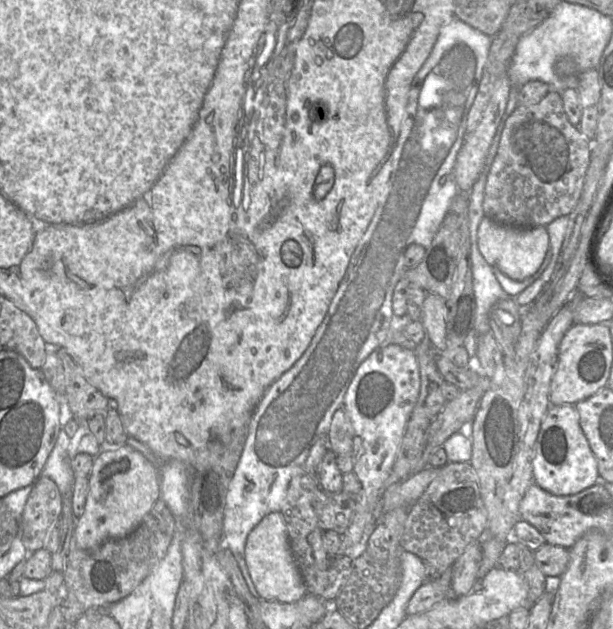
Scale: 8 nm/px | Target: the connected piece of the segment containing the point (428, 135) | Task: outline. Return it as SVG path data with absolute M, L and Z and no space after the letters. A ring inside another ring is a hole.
M455 17L441 29L431 54L413 80L389 182L380 195L379 205L367 230L351 255L328 312L304 354L269 386L251 417L226 495L222 541L232 552L250 593L257 599L263 598L258 595L246 565L247 537L264 516L280 511L290 480L303 473L303 465L312 446L320 438L327 438L333 415L343 407L347 389L361 363L374 350L388 346L390 324L394 317L394 290L407 271L405 253L412 245L430 246L454 197L459 193L454 180L455 161L467 135L467 116L478 93L491 42L492 37Z

